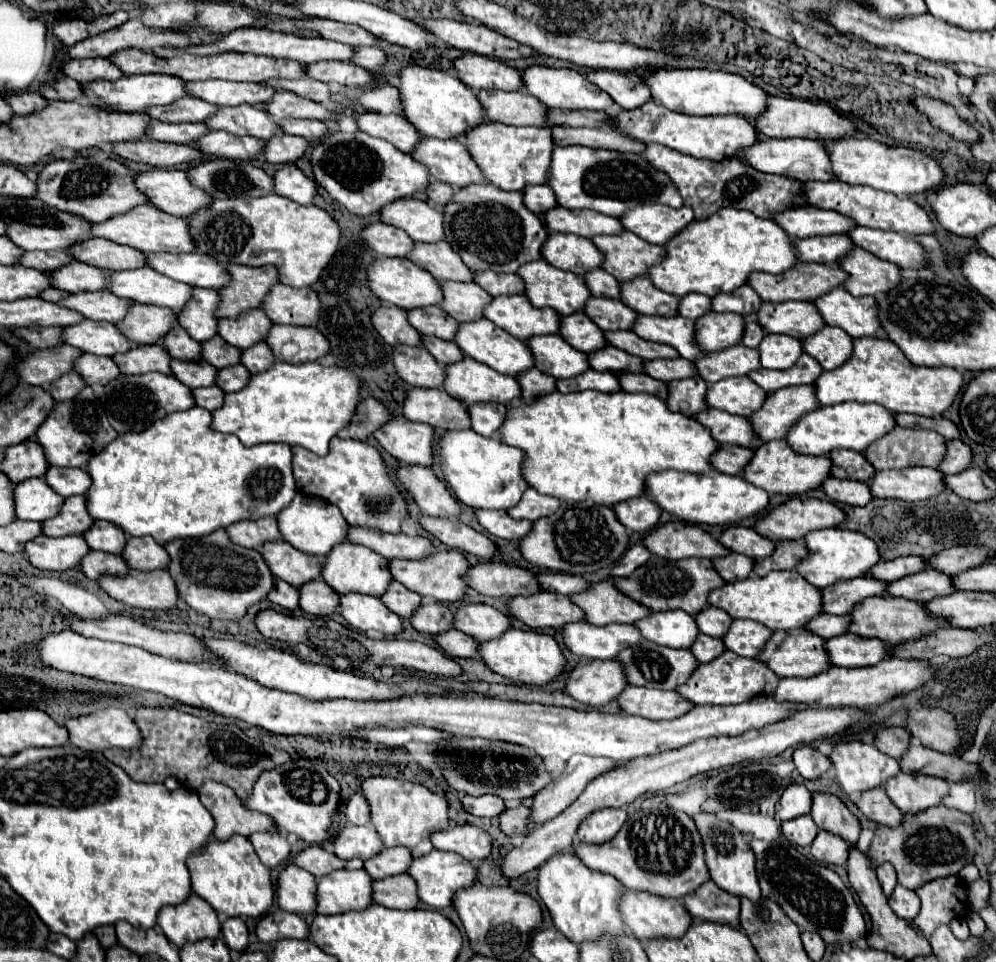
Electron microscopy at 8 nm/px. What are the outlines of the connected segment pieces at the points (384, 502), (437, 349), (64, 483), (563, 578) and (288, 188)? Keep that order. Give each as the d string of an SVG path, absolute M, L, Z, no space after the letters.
M336 436L330 442L328 456L316 456L310 450L304 450L300 446L294 446L292 450L294 450L294 476L298 482L298 490L302 494L318 496L318 498L332 502L334 506L340 508L340 512L344 514L344 518L348 520L350 526L362 526L362 528L374 528L374 530L388 532L388 534L400 534L402 520L408 516L408 502L402 496L402 492L398 490L398 486L392 482L388 466L384 462L382 454L378 452L378 448L374 448L366 442L360 442L360 440L340 440Z
M422 336L422 342L424 342L424 348L444 366L460 362L464 358L464 354L458 350L456 342L446 342L446 340L440 340L434 336Z
M50 466L46 472L46 482L64 498L76 496L76 494L88 494L92 486L92 478L82 468L56 468Z
M544 572L538 576L542 582L540 586L546 592L556 592L556 594L566 594L566 596L586 592L592 586L592 582L588 582L582 576L572 576L572 574L562 574L562 572Z
M286 164L282 166L276 174L274 174L274 182L276 182L276 194L286 196L302 206L308 206L314 202L314 196L318 194L318 186L312 178L308 178L300 168L296 168L294 164Z

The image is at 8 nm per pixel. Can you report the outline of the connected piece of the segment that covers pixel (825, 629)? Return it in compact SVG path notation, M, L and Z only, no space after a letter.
M822 614L822 618L814 618L812 626L808 626L808 630L820 634L822 638L834 638L840 634L846 634L848 628L852 624L850 616L836 616L836 614Z

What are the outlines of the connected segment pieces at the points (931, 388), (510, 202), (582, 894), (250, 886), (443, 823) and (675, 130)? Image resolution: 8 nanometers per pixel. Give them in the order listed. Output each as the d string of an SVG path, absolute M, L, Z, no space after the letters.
M856 338L852 358L840 368L818 376L816 396L824 406L842 402L876 402L896 414L910 412L936 418L954 404L956 396L964 392L964 386L964 376L958 370L914 366L892 340Z
M476 184L458 190L452 202L444 206L444 220L446 220L446 242L452 244L454 250L460 254L460 258L476 272L482 270L518 272L522 264L542 258L542 246L548 240L548 230L544 228L542 220L524 206L524 194L500 190L494 184Z
M570 852L556 854L538 870L538 894L550 910L556 928L574 944L582 944L584 940L596 942L600 932L608 932L612 936L628 934L628 928L618 912L618 902L622 900L624 890L626 888L616 878L590 870L576 854Z
M234 836L228 842L216 842L210 840L210 846L206 846L200 854L194 854L188 860L188 870L192 874L192 890L194 894L198 894L200 898L204 898L216 912L228 916L228 918L262 918L274 902L274 886L272 886L272 876L270 876L270 868L266 868L260 858L256 856L254 846L250 844L248 838L244 836Z
M374 776L364 780L362 794L368 798L368 804L372 808L372 824L380 834L384 846L406 846L412 850L414 858L424 856L434 848L430 842L430 834L438 830L448 830L450 826L448 802L420 784Z
M648 102L636 110L620 110L614 116L614 124L620 126L624 134L630 138L636 138L644 144L664 144L668 148L674 148L682 154L690 154L694 158L708 158L708 160L724 160L732 158L740 150L746 150L748 146L754 146L760 142L760 134L756 128L740 116L688 116L688 114L676 114L656 102Z

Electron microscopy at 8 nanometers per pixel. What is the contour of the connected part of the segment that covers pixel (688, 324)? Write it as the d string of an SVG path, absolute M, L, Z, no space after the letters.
M638 316L634 328L640 338L668 344L680 352L686 360L700 360L706 356L706 352L696 342L696 322L682 316Z

